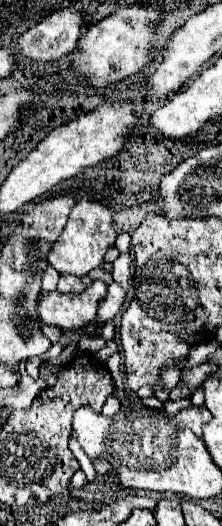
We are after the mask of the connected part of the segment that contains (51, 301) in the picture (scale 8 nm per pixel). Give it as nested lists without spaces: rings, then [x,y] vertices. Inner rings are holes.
[[[94,280],[82,294],[62,294],[58,290],[38,294],[38,322],[42,326],[58,326],[62,330],[78,330],[94,320],[98,302],[106,294],[106,284]]]

